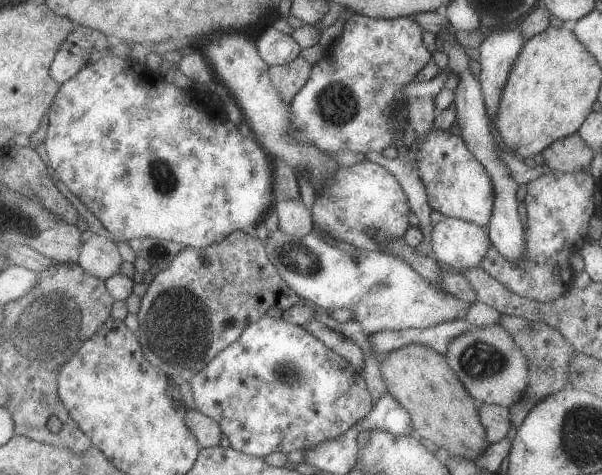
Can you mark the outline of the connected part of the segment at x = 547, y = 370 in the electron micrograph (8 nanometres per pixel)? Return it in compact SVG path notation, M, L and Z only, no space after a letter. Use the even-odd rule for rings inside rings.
M500 315L498 322L509 333L515 346L525 355L528 364L524 395L509 407L510 422L516 429L540 400L567 386L568 364L574 349L557 329L551 328L548 324L539 321L531 323L511 315Z

